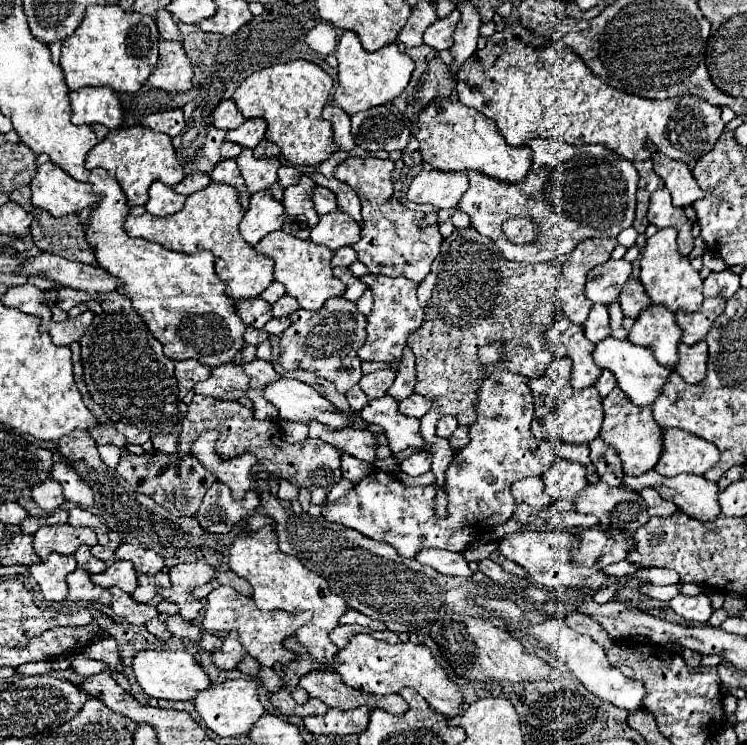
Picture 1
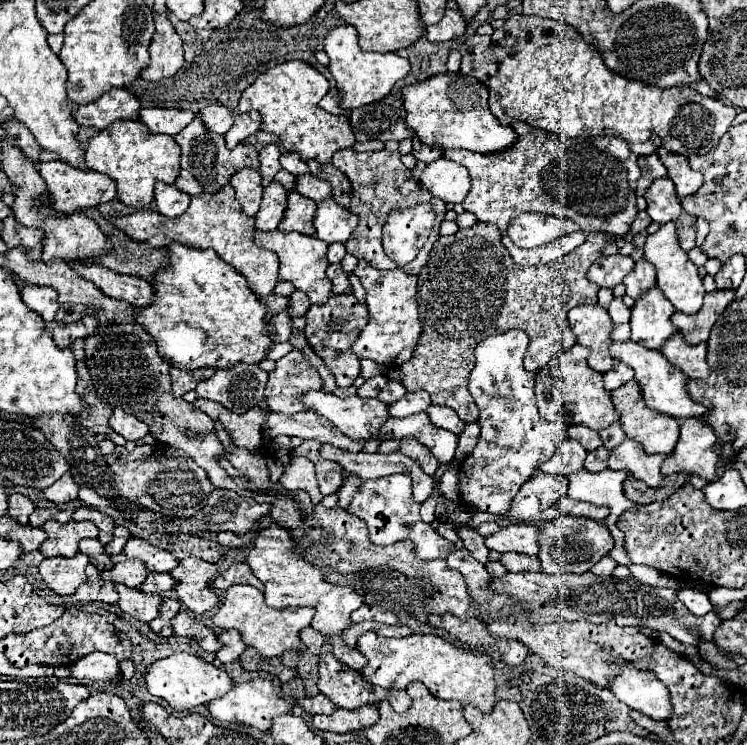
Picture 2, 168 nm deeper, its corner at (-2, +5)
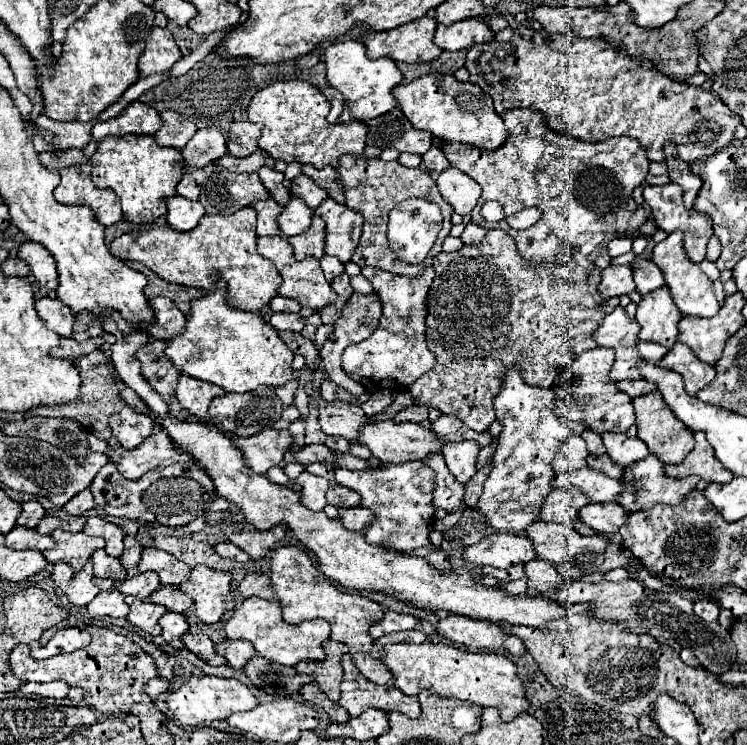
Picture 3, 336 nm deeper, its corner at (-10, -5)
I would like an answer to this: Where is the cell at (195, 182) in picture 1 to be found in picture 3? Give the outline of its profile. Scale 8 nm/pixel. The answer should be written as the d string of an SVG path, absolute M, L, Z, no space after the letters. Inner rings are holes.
M190 174L182 176L182 180L180 180L176 190L178 190L178 196L188 198L188 200L198 200L198 196L200 196L200 188L198 188L196 180Z

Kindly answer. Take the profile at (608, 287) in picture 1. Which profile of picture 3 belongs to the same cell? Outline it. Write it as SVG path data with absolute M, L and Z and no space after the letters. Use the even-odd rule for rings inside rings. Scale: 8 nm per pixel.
M608 266L602 270L602 282L600 282L600 294L604 298L630 294L636 290L632 280L632 268L630 266Z

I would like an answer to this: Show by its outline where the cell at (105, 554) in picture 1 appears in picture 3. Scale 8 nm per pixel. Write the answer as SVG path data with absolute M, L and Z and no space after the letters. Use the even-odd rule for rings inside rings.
M126 536L124 538L124 552L120 556L120 564L124 564L124 568L136 566L140 560L140 552L142 552L142 546L138 544L138 540L134 536Z

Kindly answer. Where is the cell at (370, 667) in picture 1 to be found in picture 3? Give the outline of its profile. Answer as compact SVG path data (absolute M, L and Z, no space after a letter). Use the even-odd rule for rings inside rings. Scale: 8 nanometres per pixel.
M424 642L418 646L416 644L388 644L384 648L384 654L380 660L392 672L392 684L398 686L400 692L410 694L410 696L416 696L422 688L428 688L442 698L458 698L462 702L470 702L470 704L476 704L482 708L494 706L500 710L502 722L510 722L512 718L516 718L520 712L524 712L528 708L528 700L524 698L524 686L522 686L520 678L516 676L516 666L512 660L508 660L502 654L472 654L472 652L462 652L448 644Z

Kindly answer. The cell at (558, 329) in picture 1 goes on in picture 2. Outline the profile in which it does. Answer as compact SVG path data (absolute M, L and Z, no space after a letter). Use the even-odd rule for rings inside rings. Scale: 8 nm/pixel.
M594 304L594 306L578 306L570 310L570 326L578 338L578 344L590 348L590 366L596 372L612 370L618 360L614 360L608 352L612 338L610 332L614 330L614 322L608 314L608 308Z

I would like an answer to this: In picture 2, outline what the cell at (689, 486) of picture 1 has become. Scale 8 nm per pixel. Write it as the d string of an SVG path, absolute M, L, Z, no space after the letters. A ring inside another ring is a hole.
M626 438L620 446L610 452L608 466L612 470L628 470L636 478L644 480L648 486L658 486L664 478L660 472L662 454L646 454L638 442Z

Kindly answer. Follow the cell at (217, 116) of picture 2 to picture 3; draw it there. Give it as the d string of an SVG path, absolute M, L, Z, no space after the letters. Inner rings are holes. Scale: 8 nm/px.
M206 126L194 134L194 138L182 148L186 164L204 166L226 154L226 136L218 126Z

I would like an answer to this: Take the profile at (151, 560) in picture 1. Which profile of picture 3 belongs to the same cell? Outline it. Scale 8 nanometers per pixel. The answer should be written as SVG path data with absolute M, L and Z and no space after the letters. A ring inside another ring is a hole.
M144 548L142 550L138 570L140 572L154 570L160 576L162 584L172 584L172 586L178 586L178 584L186 582L190 578L190 572L192 572L176 556L172 556L168 552L162 552L158 548Z

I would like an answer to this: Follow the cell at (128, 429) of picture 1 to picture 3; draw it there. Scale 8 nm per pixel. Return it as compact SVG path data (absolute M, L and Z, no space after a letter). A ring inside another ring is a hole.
M122 408L118 414L110 418L112 436L120 440L122 448L134 450L152 434L152 420L144 414L136 414L132 408Z

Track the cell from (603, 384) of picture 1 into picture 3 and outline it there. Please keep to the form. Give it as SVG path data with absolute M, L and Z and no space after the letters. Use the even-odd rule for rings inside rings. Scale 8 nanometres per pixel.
M640 378L640 380L620 380L616 382L618 390L628 394L630 398L636 398L636 396L642 396L642 394L648 394L648 392L654 392L656 390L656 384Z

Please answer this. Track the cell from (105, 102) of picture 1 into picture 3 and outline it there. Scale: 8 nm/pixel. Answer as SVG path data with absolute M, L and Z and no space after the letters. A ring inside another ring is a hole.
M130 102L118 116L96 122L92 128L92 138L96 142L106 136L124 136L124 134L154 134L160 128L160 116L154 108L144 102Z

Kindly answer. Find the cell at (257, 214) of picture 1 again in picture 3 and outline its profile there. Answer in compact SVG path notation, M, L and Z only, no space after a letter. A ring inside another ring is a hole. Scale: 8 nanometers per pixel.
M290 196L288 204L284 206L284 210L282 210L280 216L278 216L280 232L282 232L286 238L306 232L308 226L310 226L312 214L314 214L314 210L310 210L302 200L298 200L296 196Z

